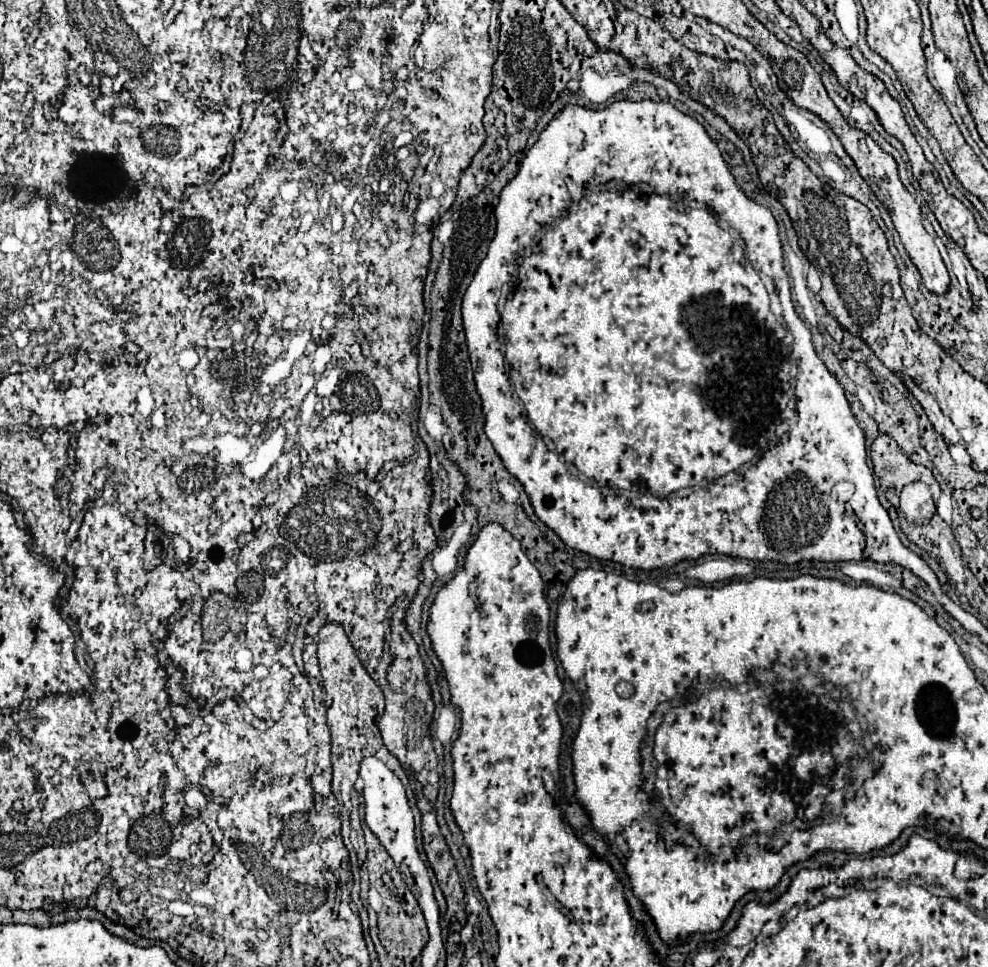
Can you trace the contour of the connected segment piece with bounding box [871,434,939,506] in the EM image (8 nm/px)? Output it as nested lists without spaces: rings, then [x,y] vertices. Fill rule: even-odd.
[[[877,436],[877,440],[871,444],[871,460],[875,476],[879,478],[879,486],[885,490],[885,496],[893,506],[897,506],[901,490],[909,482],[921,480],[929,484],[931,490],[939,490],[939,484],[933,478],[931,470],[907,460],[891,436]]]

